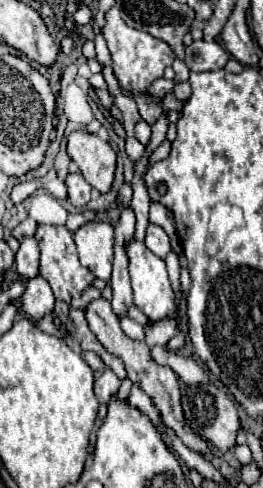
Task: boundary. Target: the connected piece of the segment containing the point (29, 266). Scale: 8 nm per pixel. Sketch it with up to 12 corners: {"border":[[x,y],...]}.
{"border":[[26,237],[16,253],[16,271],[26,279],[38,275],[40,249]]}

